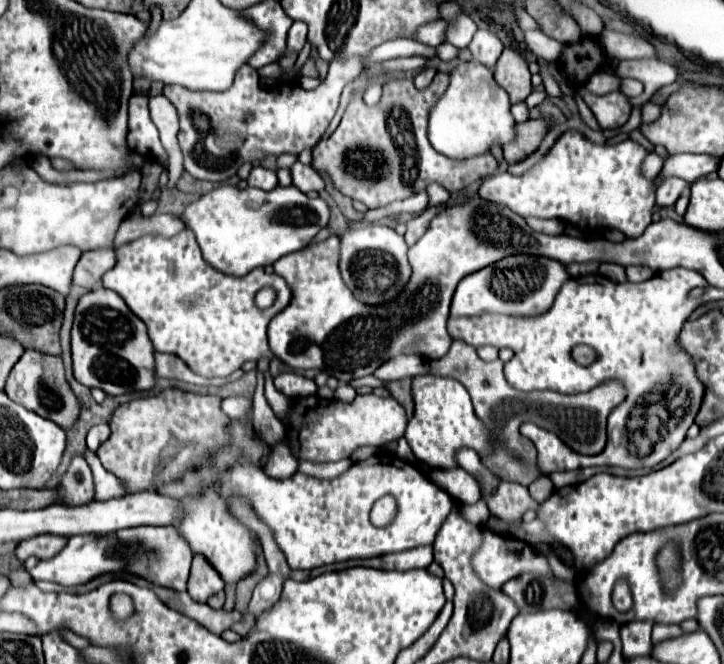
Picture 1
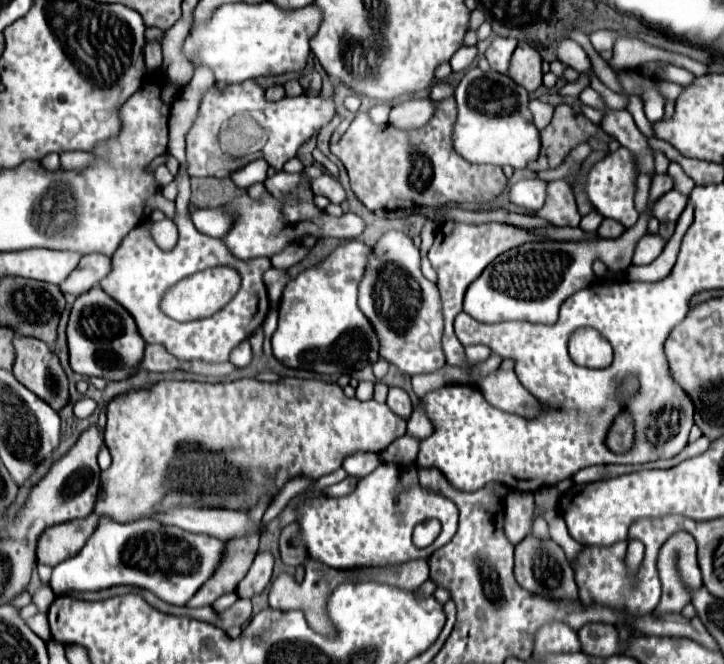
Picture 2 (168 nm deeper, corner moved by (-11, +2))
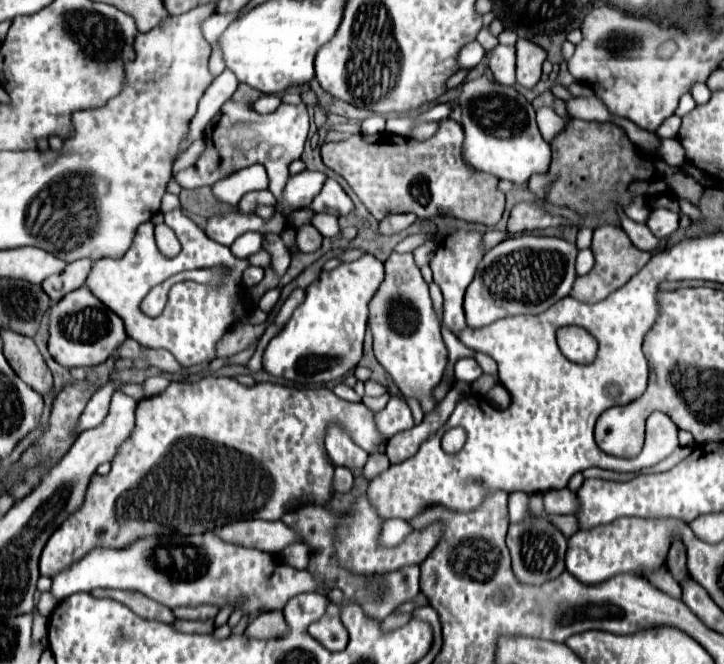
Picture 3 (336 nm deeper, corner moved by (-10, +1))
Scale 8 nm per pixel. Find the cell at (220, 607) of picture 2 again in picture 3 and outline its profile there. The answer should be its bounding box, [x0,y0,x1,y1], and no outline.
[174,619,214,633]

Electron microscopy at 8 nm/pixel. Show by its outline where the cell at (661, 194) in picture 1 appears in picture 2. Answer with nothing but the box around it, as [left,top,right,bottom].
[653,190,687,222]

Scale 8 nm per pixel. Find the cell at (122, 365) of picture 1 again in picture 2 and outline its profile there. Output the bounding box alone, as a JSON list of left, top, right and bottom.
[67,286,145,382]

